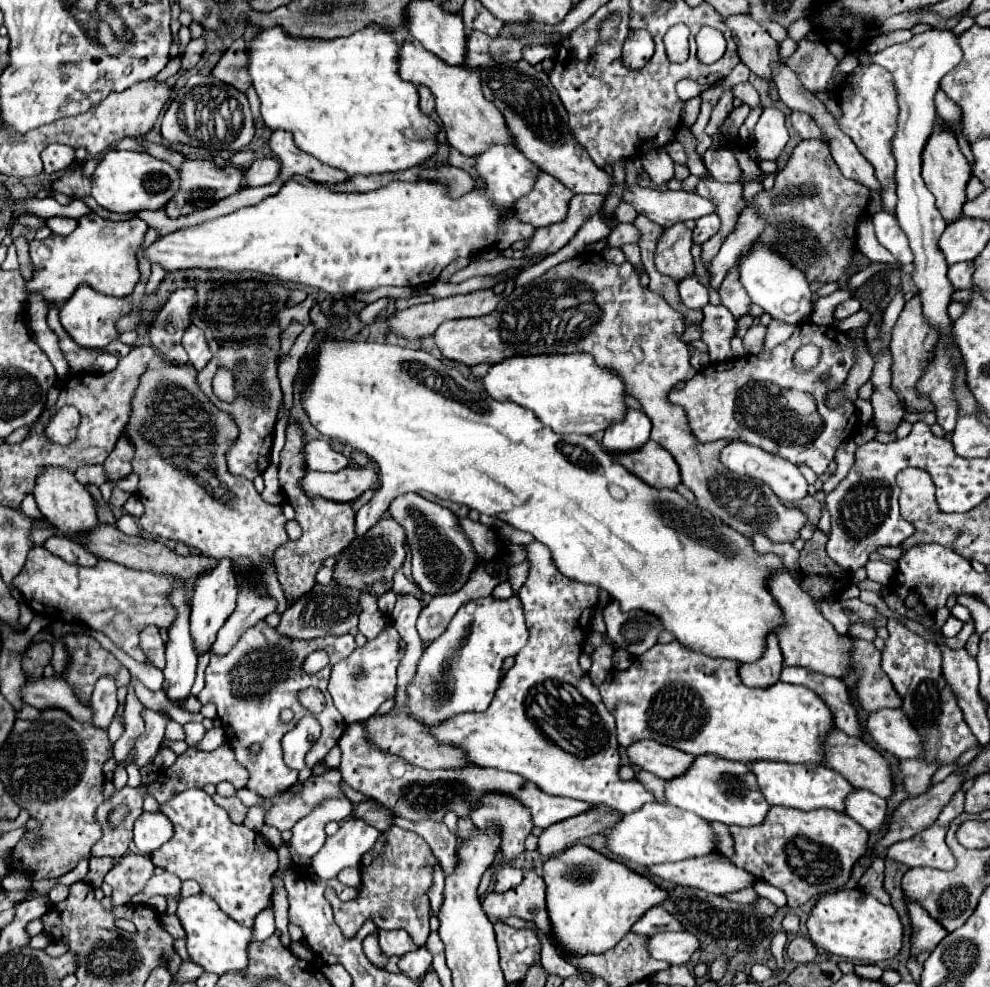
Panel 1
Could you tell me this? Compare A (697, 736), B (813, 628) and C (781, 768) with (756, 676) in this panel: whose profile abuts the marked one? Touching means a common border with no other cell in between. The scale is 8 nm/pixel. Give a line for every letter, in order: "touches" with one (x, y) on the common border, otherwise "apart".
A: touches (748, 684)
B: touches (779, 647)
C: apart

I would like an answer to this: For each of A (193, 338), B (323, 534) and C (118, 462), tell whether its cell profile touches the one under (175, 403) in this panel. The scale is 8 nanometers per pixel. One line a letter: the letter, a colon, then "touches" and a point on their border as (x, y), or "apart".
A: touches (192, 366)
B: touches (278, 548)
C: touches (134, 449)

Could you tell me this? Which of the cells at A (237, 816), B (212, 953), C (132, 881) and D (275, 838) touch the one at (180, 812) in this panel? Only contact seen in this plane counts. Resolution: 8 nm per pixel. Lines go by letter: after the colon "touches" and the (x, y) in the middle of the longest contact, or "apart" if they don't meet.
A: touches (225, 812)
B: touches (223, 911)
C: touches (152, 862)
D: touches (267, 841)

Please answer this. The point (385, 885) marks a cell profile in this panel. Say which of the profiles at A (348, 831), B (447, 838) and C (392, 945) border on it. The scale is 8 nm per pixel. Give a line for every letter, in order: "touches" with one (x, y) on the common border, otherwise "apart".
A: touches (369, 849)
B: touches (419, 836)
C: touches (402, 929)

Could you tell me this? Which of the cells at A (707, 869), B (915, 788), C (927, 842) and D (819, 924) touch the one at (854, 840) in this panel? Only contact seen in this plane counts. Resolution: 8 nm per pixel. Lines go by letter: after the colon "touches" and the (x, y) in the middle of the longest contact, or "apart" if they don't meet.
A: touches (743, 870)
B: apart
C: apart
D: touches (829, 892)

